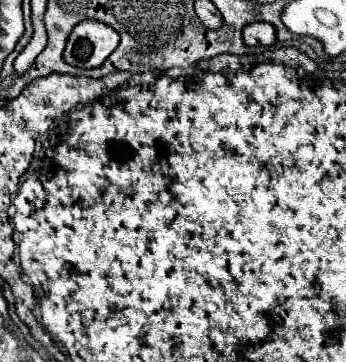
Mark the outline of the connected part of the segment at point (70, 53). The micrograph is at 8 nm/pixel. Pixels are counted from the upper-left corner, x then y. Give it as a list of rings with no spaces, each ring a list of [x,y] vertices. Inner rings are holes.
[[[87,19],[77,23],[71,31],[63,59],[67,65],[79,69],[95,69],[105,63],[105,59],[115,51],[119,35],[109,25]]]

